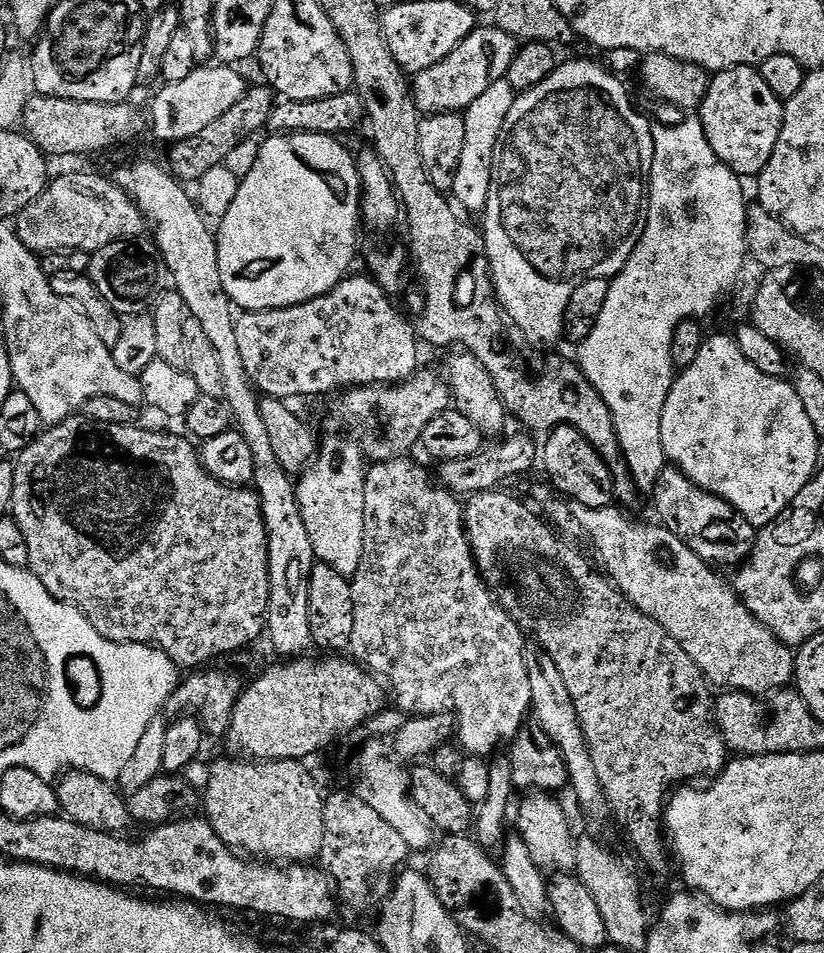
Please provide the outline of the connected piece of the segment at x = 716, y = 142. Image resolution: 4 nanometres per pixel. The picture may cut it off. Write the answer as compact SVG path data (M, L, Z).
M755 67L727 68L709 79L708 93L700 103L698 119L716 157L737 176L756 178L766 162L770 162L770 154L778 142L784 121L784 105L785 101L779 100L774 90L766 86Z

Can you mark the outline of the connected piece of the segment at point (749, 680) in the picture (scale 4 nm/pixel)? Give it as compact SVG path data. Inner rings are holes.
M567 498L557 499L557 504L552 508L552 516L560 524L577 524L584 531L586 539L592 543L592 548L596 551L596 556L600 559L599 567L603 569L609 580L615 584L616 589L627 598L629 604L632 604L642 614L649 616L654 622L658 622L658 626L662 626L670 634L670 638L674 638L674 642L678 642L678 646L682 646L682 650L686 650L686 654L690 654L690 658L698 666L700 673L704 675L709 685L720 687L720 690L731 690L734 692L751 692L753 696L763 697L765 694L771 694L781 688L789 687L793 683L794 673L796 671L796 662L794 652L789 645L783 644L779 638L774 635L766 626L762 626L762 622L758 622L758 618L754 618L750 614L750 610L746 610L746 606L741 602L739 596L736 595L733 587L719 576L717 569L711 564L707 564L702 558L698 558L698 554L694 554L689 548L685 548L682 541L679 540L672 532L663 526L652 524L639 524L636 520L631 520L628 516L623 516L619 512L621 509L616 506L607 508L587 508L581 504L577 504ZM660 552L668 555L668 560L660 557Z

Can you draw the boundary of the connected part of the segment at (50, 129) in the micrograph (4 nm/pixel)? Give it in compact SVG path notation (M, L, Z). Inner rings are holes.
M31 95L26 103L22 126L25 133L47 157L78 156L98 152L136 139L148 122L140 109L131 103L84 103L58 99L56 96Z

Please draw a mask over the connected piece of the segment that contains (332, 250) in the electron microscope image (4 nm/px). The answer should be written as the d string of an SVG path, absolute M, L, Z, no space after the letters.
M293 132L291 134L272 134L260 145L260 153L257 162L250 174L239 181L237 196L222 219L219 221L220 232L215 233L216 249L218 250L218 270L222 278L224 292L237 309L242 310L245 304L252 304L249 312L264 312L264 304L278 304L281 308L292 308L296 304L305 304L319 296L327 294L331 288L335 288L341 280L349 275L348 267L352 259L358 256L358 223L360 220L360 198L362 189L360 176L356 172L356 162L353 153L348 153L340 145L341 141L335 136L323 136L322 134L310 134L309 132Z

